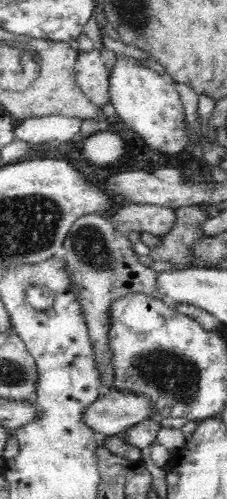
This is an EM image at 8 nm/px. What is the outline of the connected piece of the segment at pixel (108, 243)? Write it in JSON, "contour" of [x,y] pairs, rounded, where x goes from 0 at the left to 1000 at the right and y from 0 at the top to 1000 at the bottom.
{"contour":[[[405,429],[361,433],[308,457],[286,485],[278,509],[295,521],[317,555],[352,579],[357,609],[370,637],[392,661],[392,675],[414,699],[432,758],[445,760],[441,792],[502,782],[511,737],[502,709],[485,697],[485,613],[502,601],[568,587],[634,587],[678,597],[705,597],[736,613],[775,615],[762,601],[740,601],[692,573],[696,545],[661,533],[608,523],[590,489],[573,485],[555,465],[511,459],[511,453],[467,435]]]}

